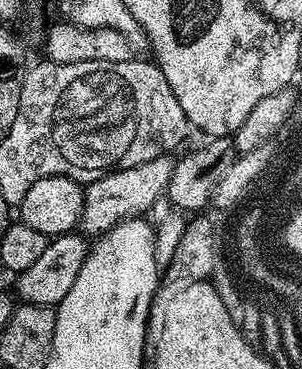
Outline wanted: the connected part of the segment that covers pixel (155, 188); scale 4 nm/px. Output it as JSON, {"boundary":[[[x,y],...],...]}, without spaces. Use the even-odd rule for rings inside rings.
{"boundary":[[[173,155],[157,156],[152,158],[152,162],[144,162],[140,166],[103,172],[100,178],[87,183],[82,189],[84,206],[78,219],[78,228],[87,237],[101,238],[113,230],[120,221],[133,220],[149,213],[166,195],[166,187],[172,178],[174,162]]]}

